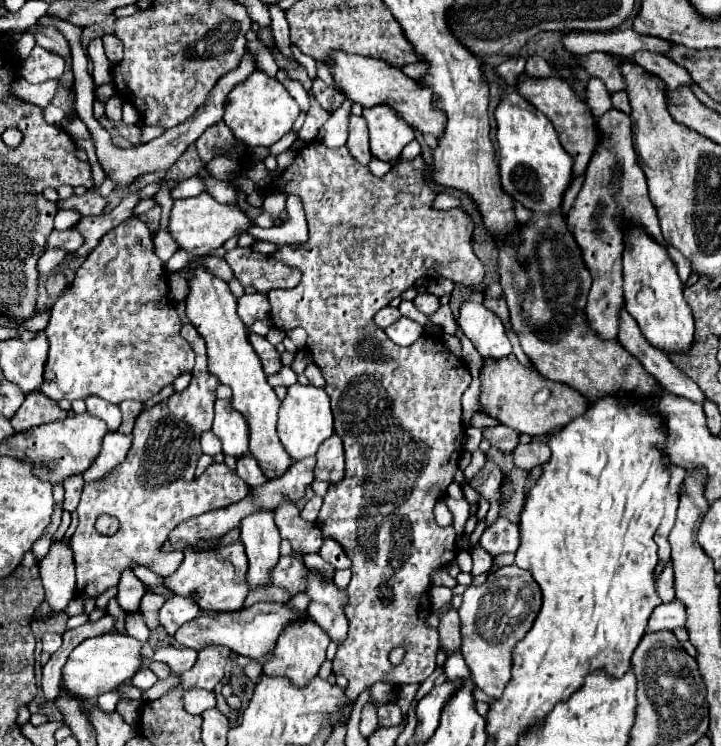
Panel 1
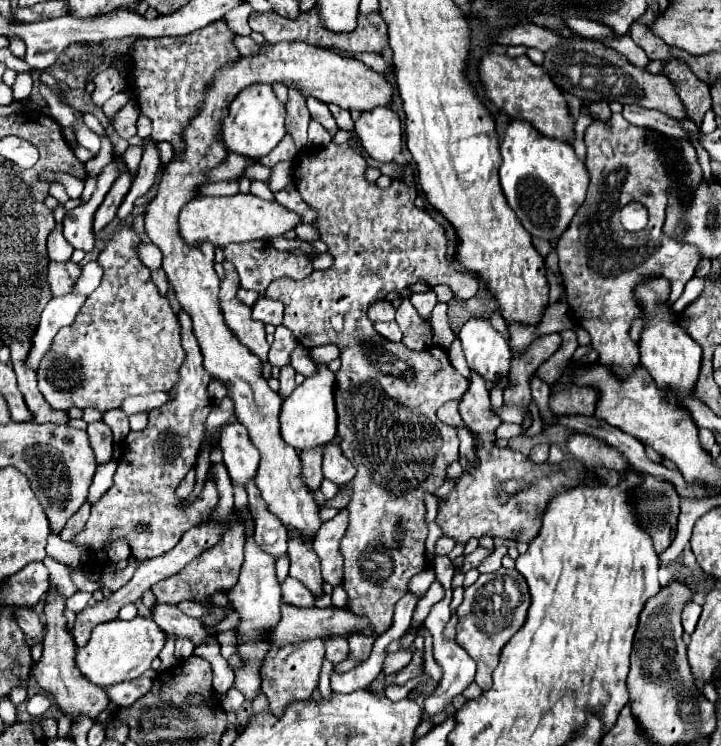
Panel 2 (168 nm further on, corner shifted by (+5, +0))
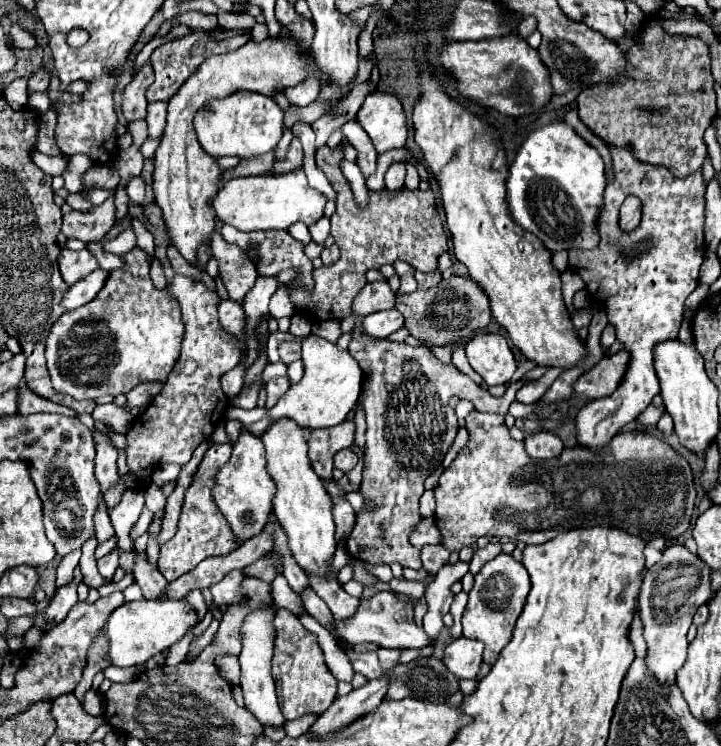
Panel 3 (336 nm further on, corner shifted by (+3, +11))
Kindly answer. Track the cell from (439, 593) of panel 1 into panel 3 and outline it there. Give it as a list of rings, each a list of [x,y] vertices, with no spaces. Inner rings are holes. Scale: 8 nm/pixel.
[[[461,636],[445,646],[443,664],[457,678],[475,678],[479,672],[481,654],[483,646],[479,644],[479,640],[467,640],[465,636]]]

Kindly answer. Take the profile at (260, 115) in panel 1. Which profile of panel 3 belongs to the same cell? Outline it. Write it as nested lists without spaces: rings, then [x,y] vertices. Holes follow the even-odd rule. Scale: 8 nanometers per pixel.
[[[233,92],[221,100],[209,102],[195,114],[195,132],[205,152],[211,156],[251,158],[277,146],[283,136],[283,110],[269,96],[257,92]]]

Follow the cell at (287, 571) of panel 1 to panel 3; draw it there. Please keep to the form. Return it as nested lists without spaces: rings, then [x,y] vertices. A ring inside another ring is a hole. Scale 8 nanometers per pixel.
[[[305,588],[305,592],[299,594],[301,600],[303,600],[303,606],[305,610],[319,622],[319,624],[325,624],[325,628],[331,628],[331,612],[327,608],[327,604],[313,592],[313,588]]]

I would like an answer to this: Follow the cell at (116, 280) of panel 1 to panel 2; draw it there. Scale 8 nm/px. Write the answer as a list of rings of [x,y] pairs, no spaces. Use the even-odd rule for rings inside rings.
[[[119,229],[113,235],[97,259],[103,265],[101,285],[87,297],[87,303],[83,305],[83,311],[79,311],[75,323],[63,327],[55,335],[51,349],[43,355],[37,369],[39,389],[53,409],[67,411],[71,407],[91,407],[105,413],[117,409],[129,395],[169,391],[169,387],[177,383],[177,369],[179,363],[183,363],[183,347],[179,335],[181,327],[177,323],[177,315],[169,307],[167,297],[159,295],[155,283],[151,281],[151,271],[141,263],[135,249],[139,243],[141,239],[133,229]]]

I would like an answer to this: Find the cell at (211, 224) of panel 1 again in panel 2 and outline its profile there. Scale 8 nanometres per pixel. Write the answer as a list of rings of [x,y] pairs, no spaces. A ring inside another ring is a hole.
[[[237,193],[231,197],[197,197],[191,203],[187,203],[179,215],[181,235],[189,245],[199,245],[199,241],[209,241],[215,247],[283,237],[299,223],[301,217],[297,213],[285,209],[277,201],[265,201],[251,193]]]

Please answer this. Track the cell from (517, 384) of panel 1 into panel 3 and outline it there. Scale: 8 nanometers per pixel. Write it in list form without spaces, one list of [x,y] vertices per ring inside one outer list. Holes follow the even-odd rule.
[[[617,352],[613,356],[601,358],[601,362],[597,362],[589,372],[579,376],[579,380],[573,384],[573,392],[587,396],[589,400],[613,394],[623,378],[627,360],[629,360],[627,352]]]

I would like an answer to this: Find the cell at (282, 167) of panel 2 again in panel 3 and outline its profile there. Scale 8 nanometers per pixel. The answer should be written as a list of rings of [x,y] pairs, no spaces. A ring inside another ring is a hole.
[[[283,125],[283,136],[275,149],[275,156],[277,159],[283,158],[286,155],[292,139],[293,134],[291,132],[291,129]]]

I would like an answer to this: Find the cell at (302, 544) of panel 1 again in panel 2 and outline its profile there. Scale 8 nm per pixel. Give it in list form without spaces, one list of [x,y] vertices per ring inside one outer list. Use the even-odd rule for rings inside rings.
[[[293,533],[289,537],[289,577],[301,581],[315,597],[323,595],[323,577],[321,577],[321,567],[319,567],[319,557],[311,549],[309,541],[297,537]]]

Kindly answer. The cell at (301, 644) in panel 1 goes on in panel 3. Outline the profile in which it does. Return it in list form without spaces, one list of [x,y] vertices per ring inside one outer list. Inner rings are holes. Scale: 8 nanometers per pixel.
[[[287,608],[277,610],[273,624],[277,628],[277,636],[274,641],[271,672],[277,684],[277,698],[285,720],[295,720],[309,712],[323,714],[337,696],[337,680],[325,666],[323,650],[317,644],[317,636],[305,630],[297,616]]]

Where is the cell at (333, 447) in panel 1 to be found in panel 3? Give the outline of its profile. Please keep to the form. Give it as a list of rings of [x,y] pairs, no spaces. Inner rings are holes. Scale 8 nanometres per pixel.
[[[345,448],[345,450],[337,452],[337,456],[335,456],[335,468],[339,468],[341,472],[349,472],[349,470],[355,468],[355,464],[357,464],[357,456],[355,456],[353,450]]]

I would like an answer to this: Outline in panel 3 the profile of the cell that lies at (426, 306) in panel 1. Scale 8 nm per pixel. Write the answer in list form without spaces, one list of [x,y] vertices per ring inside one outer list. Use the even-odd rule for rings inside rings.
[[[415,272],[415,278],[417,278],[417,284],[419,284],[419,290],[425,290],[425,288],[433,288],[441,282],[441,272],[433,272],[433,274]]]

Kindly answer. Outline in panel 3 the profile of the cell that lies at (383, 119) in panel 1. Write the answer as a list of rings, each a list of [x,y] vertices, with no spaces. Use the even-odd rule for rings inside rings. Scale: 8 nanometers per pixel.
[[[373,92],[357,112],[357,122],[369,134],[375,150],[403,148],[407,142],[407,120],[401,102],[385,92]]]

